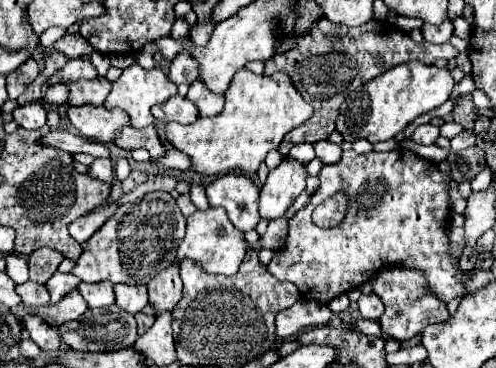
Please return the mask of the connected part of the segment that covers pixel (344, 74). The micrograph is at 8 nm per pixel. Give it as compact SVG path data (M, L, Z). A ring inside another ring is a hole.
M321 17L303 37L297 37L295 49L289 49L287 53L279 53L269 61L265 61L265 75L271 75L273 71L289 73L291 81L295 83L303 99L315 107L315 113L311 115L309 121L287 133L287 137L279 145L279 151L283 153L283 157L287 157L293 143L301 143L301 141L315 143L327 139L335 131L335 119L339 115L343 95L349 93L351 89L361 87L373 77L385 73L397 63L407 63L417 59L431 65L439 57L449 61L455 59L457 55L459 51L449 41L443 45L427 45L427 41L415 43L405 31L393 27L387 21L371 19L367 21L367 25L347 27L347 25L335 25L325 17Z

